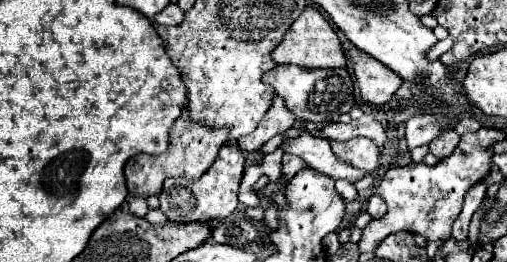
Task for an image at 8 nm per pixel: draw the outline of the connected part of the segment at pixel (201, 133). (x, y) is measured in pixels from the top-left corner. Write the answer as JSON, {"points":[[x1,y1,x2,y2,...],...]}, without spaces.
{"points":[[187,107,181,111,183,115,175,121,171,129,171,143,169,149,161,155,135,155,125,165,125,177,127,177,127,189,131,193,137,193,141,197,147,195,159,195,163,187,163,179,167,177,187,177,187,179,199,179,217,159,219,147,227,141,229,129,205,129,205,125,193,125,193,121,185,121]]}

